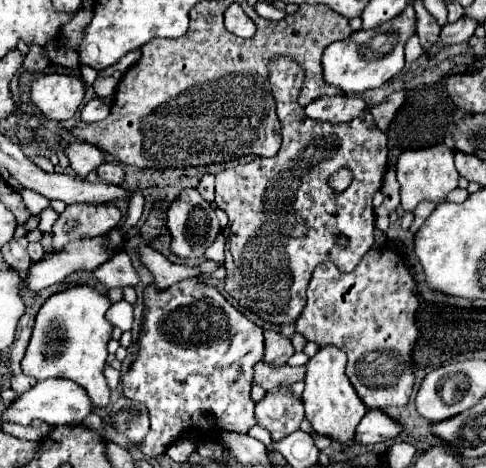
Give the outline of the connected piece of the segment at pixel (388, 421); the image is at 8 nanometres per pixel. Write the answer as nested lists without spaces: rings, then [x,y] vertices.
[[[368,410],[356,428],[356,442],[360,444],[378,444],[394,440],[402,434],[404,426],[400,420],[392,418],[384,410]]]

